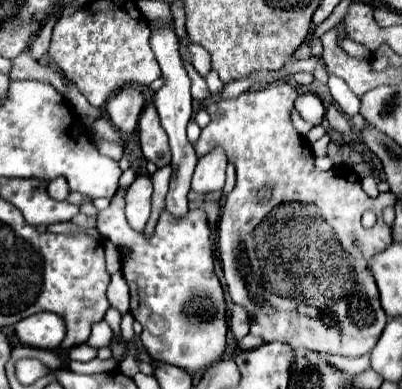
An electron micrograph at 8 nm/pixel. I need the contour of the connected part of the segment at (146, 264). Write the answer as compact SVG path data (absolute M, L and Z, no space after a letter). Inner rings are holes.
M119 189L111 205L99 213L97 229L101 237L109 239L123 253L121 271L131 291L131 315L143 325L141 343L147 353L155 361L165 361L175 367L181 367L189 373L199 369L207 369L215 365L225 353L225 337L227 337L227 315L225 315L225 299L223 289L213 273L213 245L211 245L211 229L205 211L191 209L183 219L173 219L173 215L165 209L159 215L157 227L153 235L143 235L133 229L127 229L127 221L123 215L125 207L125 191Z

